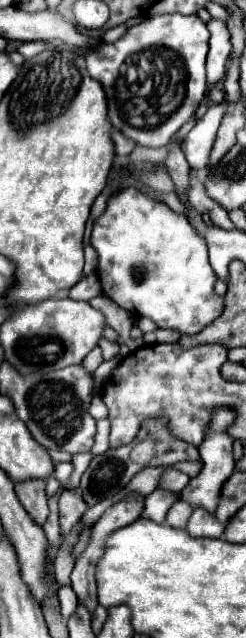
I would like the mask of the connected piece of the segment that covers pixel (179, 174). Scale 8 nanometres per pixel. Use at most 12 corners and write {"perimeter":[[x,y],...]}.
{"perimeter":[[174,144],[166,158],[168,174],[176,186],[178,198],[184,200],[188,190],[190,166],[180,148]]}

